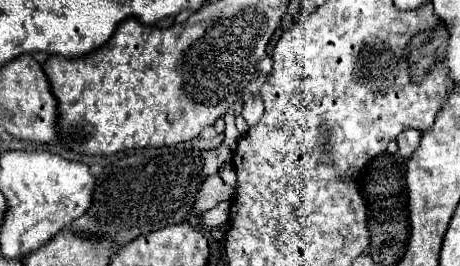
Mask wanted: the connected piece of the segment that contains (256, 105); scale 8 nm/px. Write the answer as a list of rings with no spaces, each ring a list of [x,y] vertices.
[[[244,96],[246,98],[246,106],[242,110],[242,118],[250,124],[256,126],[264,114],[264,106],[262,106],[262,98],[260,96]]]

